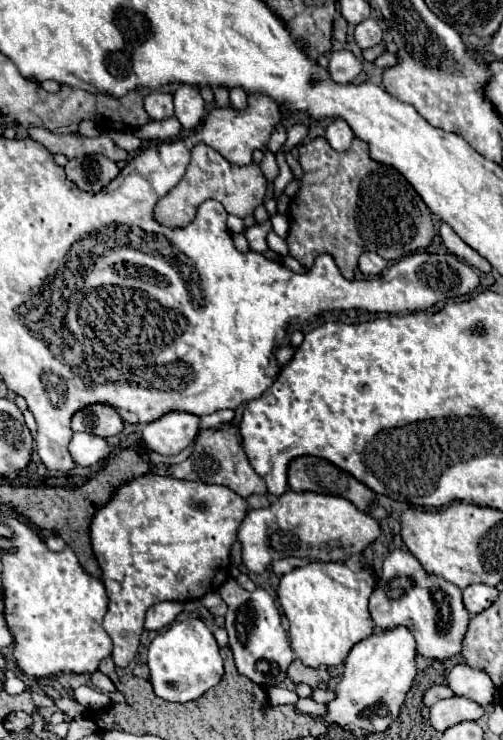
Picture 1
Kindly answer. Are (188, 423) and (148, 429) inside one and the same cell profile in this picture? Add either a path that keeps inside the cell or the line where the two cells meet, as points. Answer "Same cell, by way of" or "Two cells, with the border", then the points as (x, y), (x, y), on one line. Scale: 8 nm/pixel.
Same cell, by way of (168, 424)

